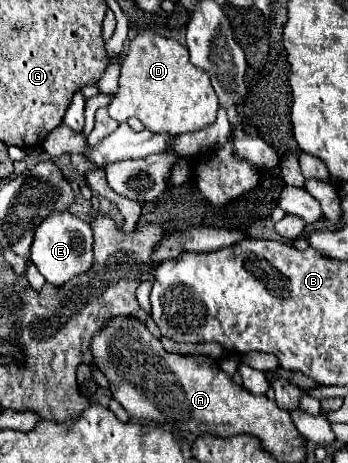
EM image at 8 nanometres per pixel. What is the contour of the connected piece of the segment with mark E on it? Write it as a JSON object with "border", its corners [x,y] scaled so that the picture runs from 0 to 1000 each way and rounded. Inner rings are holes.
{"border":[[[158,454],[147,471],[124,475],[112,484],[112,497],[101,497],[101,518],[89,531],[89,562],[106,575],[106,583],[129,596],[135,609],[175,618],[198,609],[210,596],[239,592],[267,570],[267,540],[261,540],[261,492],[233,471],[210,467],[198,454]]]}

